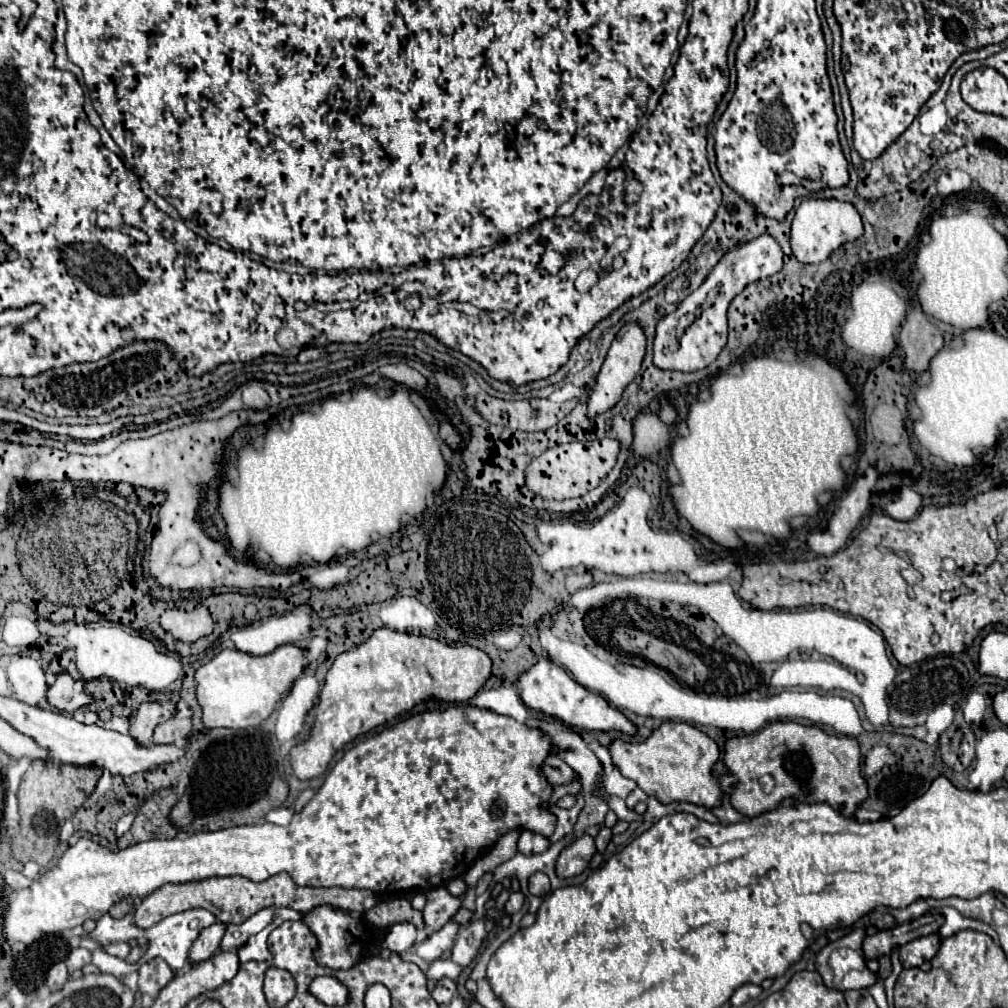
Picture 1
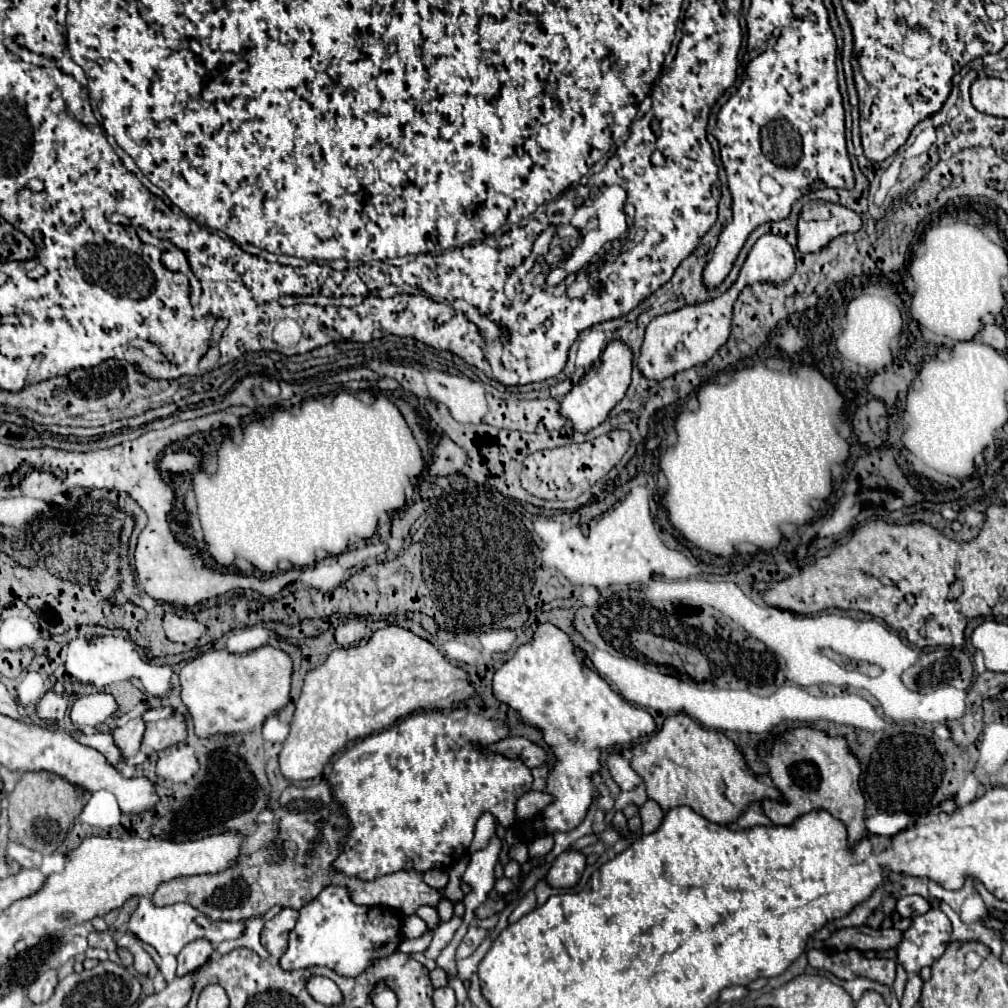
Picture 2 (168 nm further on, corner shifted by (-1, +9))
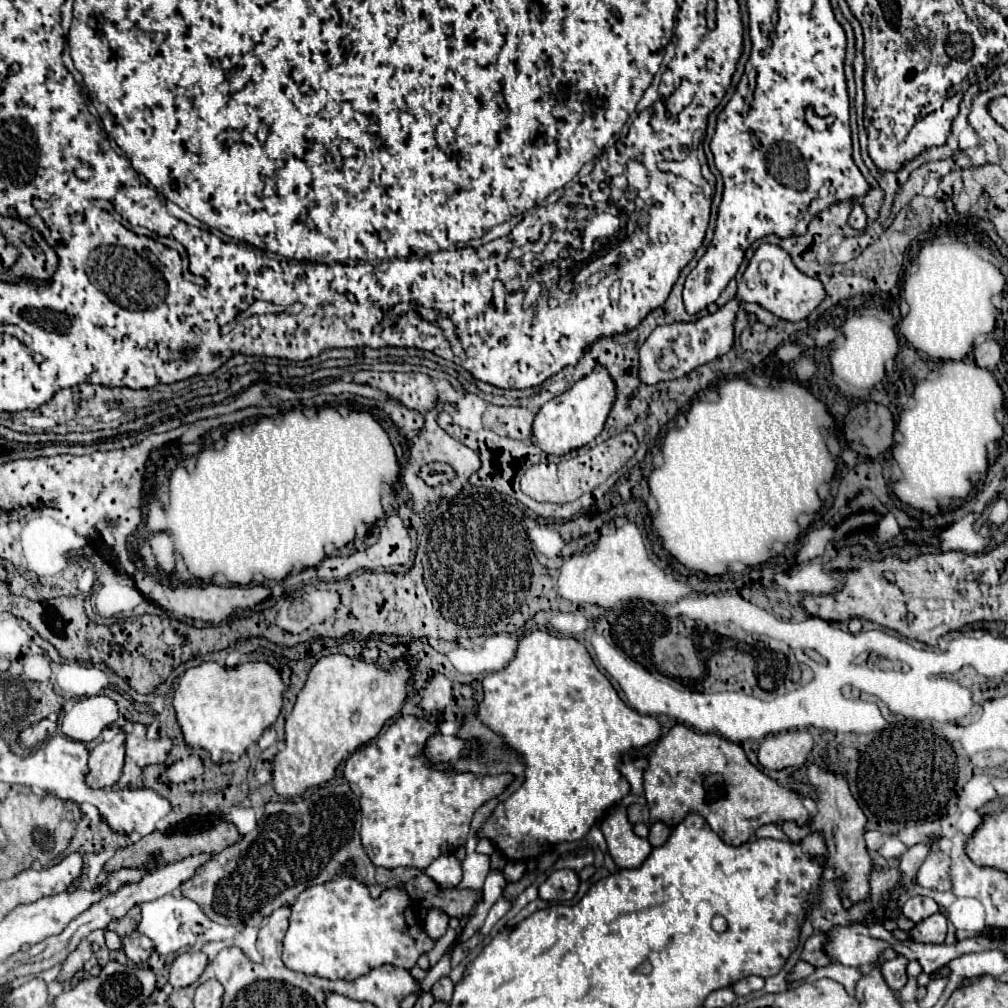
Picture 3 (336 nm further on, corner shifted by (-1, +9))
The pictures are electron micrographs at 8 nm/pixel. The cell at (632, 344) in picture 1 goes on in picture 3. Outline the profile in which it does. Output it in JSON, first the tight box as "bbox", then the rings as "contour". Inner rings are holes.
{"bbox":[532,366,616,454],"contour":[[[596,366],[588,376],[580,378],[570,390],[546,402],[534,418],[532,442],[548,454],[566,454],[592,442],[604,428],[604,422],[616,400],[616,382],[606,368]]]}

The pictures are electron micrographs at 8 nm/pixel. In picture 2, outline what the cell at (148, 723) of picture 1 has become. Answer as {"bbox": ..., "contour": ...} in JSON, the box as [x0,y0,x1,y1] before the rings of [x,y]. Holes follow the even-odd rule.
{"bbox":[112,716,144,762],"contour":[[[134,716],[126,724],[122,724],[120,728],[112,730],[114,744],[122,752],[122,762],[132,758],[140,750],[142,734],[144,734],[144,720],[142,720],[142,716]]]}

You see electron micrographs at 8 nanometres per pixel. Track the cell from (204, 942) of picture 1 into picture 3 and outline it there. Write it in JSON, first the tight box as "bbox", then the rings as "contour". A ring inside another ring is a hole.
{"bbox":[170,950,208,988],"contour":[[[190,950],[190,952],[180,954],[170,968],[170,984],[174,988],[176,986],[184,988],[184,986],[196,982],[200,978],[200,974],[204,972],[206,964],[208,964],[208,956],[200,950]]]}

